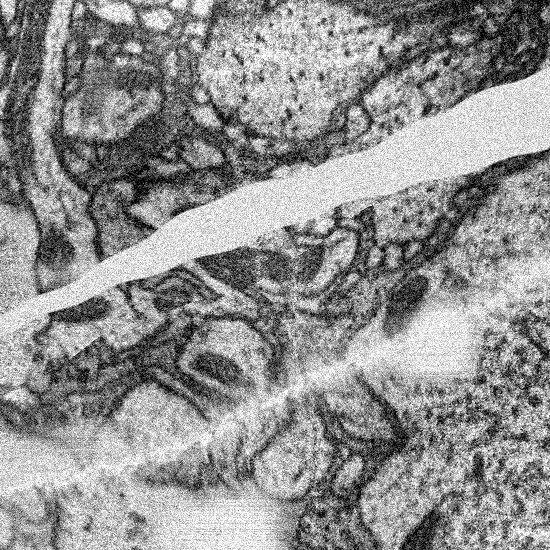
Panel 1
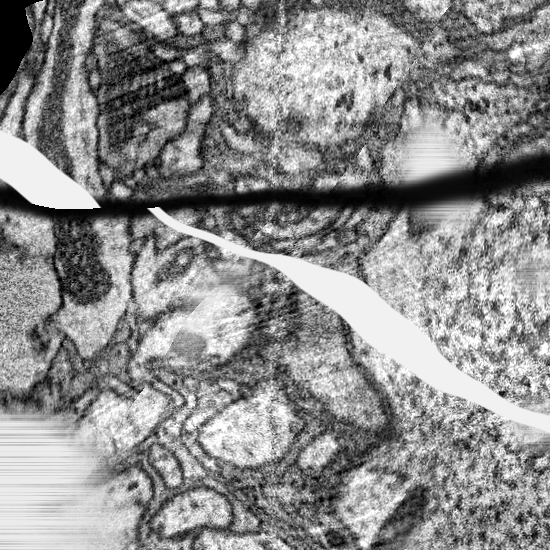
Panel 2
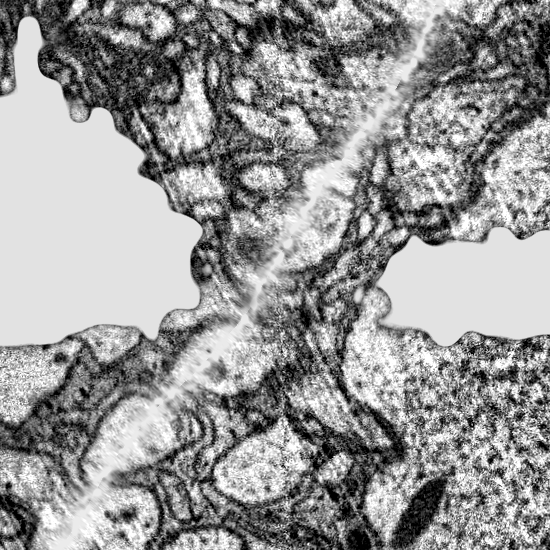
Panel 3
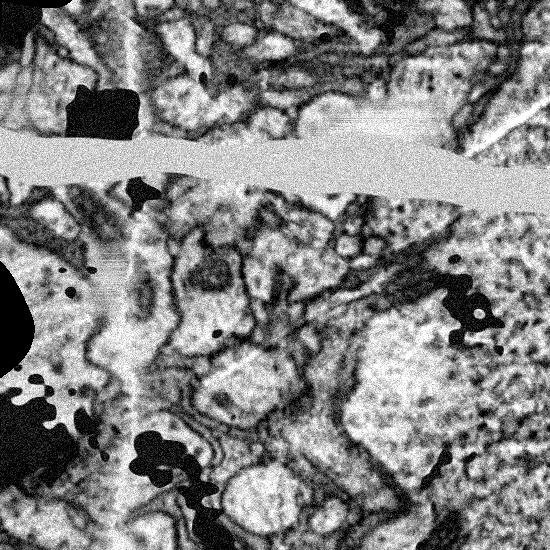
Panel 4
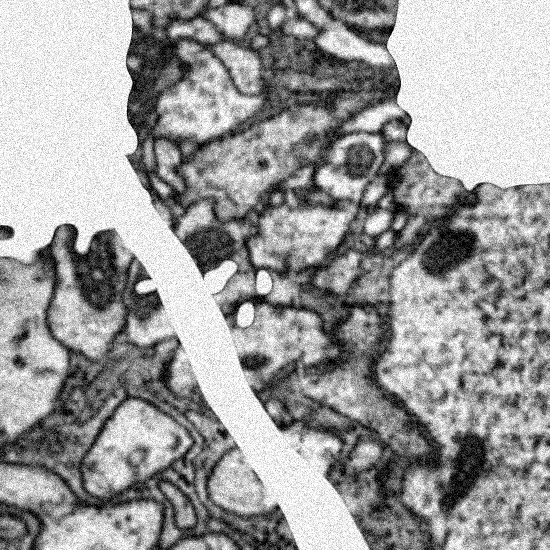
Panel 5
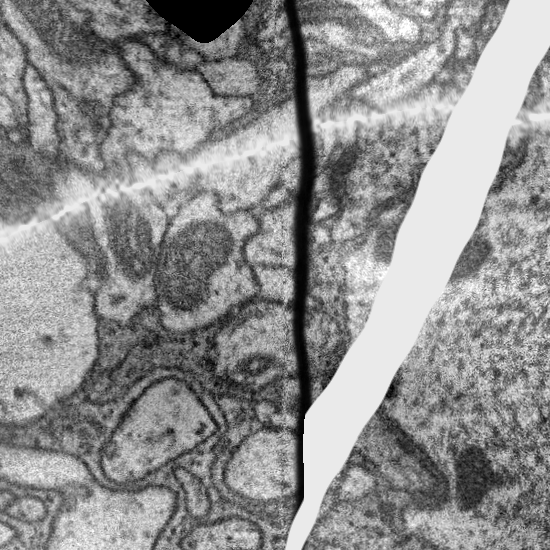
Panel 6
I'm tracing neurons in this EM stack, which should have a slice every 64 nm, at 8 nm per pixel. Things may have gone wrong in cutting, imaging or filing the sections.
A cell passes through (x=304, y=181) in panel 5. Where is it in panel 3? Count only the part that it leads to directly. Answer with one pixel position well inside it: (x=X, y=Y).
(x=260, y=178)

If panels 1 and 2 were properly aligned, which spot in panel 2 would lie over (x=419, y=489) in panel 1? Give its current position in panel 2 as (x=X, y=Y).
(x=395, y=477)

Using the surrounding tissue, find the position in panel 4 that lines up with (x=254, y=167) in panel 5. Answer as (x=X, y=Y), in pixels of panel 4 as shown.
(x=254, y=192)

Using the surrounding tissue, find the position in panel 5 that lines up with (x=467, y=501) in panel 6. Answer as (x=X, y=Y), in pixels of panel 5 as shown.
(x=465, y=474)

